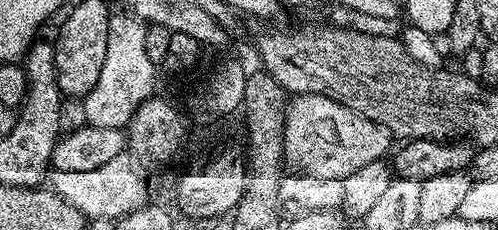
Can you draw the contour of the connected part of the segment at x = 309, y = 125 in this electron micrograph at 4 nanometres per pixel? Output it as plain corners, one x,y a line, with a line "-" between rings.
305,93
302,95
295,95
290,98
289,104
285,110
285,116
287,119
287,128
283,134
283,161
286,162
288,166
292,165
292,170
298,171
304,177
315,177
317,180
321,181
342,181
346,179
347,176
352,175
355,171
361,169
361,167
366,167
369,163
374,161
382,161
388,155
387,148
390,147
391,141
393,142
393,134
390,133
384,125
378,125
373,119
365,119
365,115
361,115
357,111
353,111
349,106
343,105
339,101
334,101
329,99
325,95
317,95
316,93

